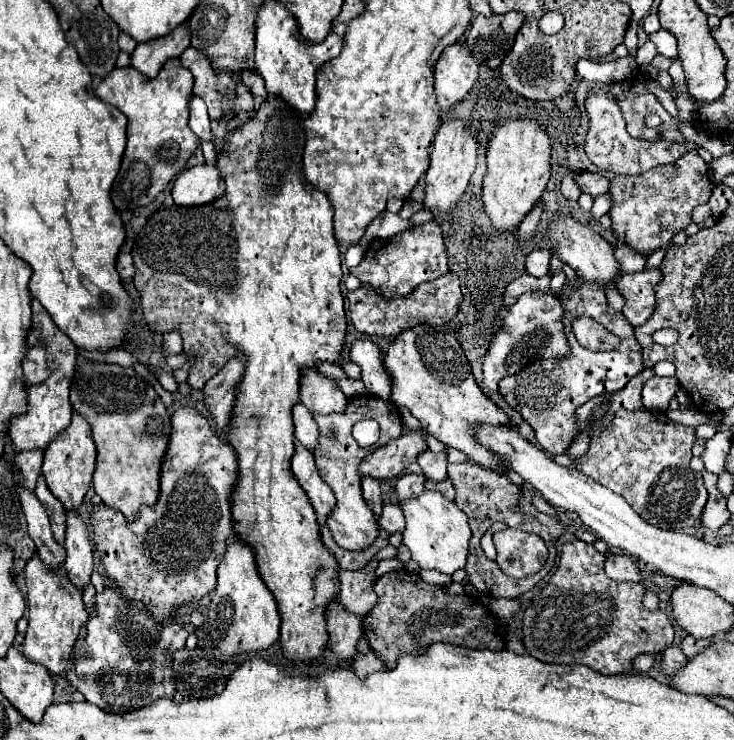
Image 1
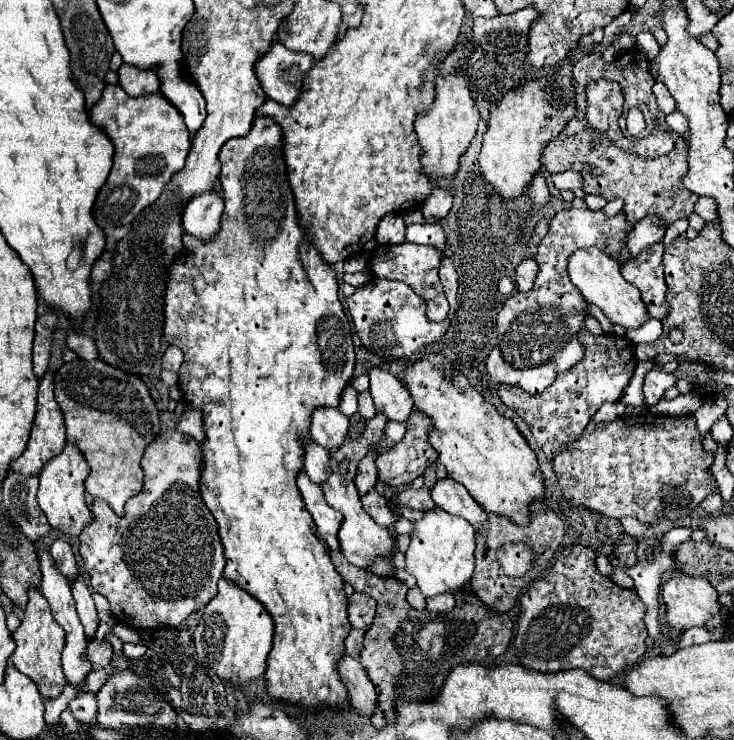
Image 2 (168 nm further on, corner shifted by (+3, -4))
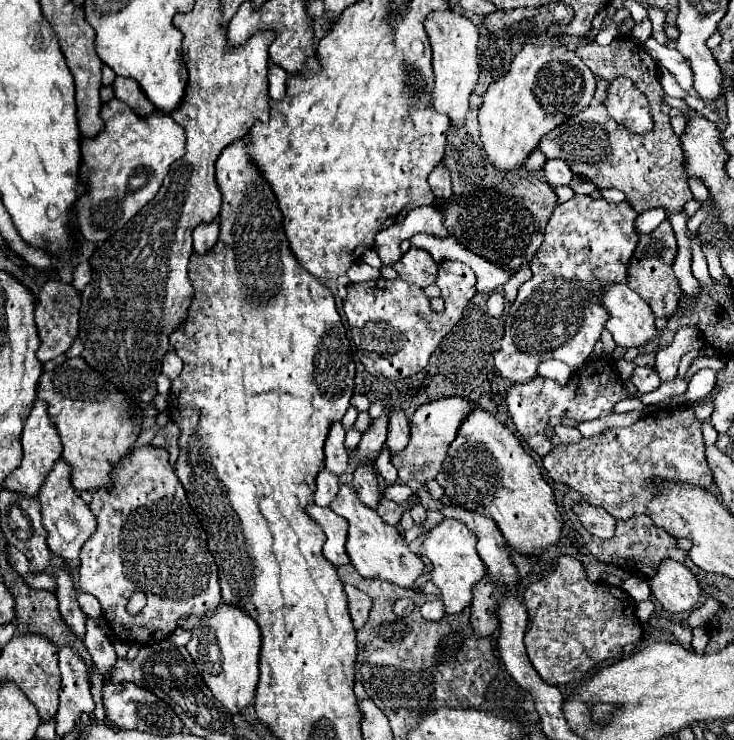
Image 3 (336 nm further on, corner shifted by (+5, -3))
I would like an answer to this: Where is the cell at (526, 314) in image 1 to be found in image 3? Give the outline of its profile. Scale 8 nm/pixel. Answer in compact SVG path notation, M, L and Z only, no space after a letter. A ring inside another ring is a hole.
M575 195L573 199L555 207L545 227L543 243L529 263L533 277L519 287L517 299L511 303L505 315L501 351L495 355L495 367L501 377L513 383L527 383L537 375L537 367L545 359L559 359L573 371L585 365L593 353L593 345L599 341L599 335L605 329L607 311L601 307L599 295L607 283L625 283L625 267L639 239L633 227L635 219L637 213L627 201L613 205L605 199L595 201L589 195Z

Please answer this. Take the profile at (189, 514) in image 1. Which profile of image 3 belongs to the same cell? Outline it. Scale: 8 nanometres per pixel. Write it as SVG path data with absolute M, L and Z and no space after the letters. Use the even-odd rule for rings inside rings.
M137 447L113 469L113 487L99 489L91 499L91 513L97 519L97 531L85 541L79 565L79 587L83 593L91 593L99 599L103 617L113 627L115 635L125 641L155 643L171 635L179 627L179 619L187 617L185 629L199 625L205 613L213 611L221 603L219 577L213 555L207 549L207 535L199 523L199 517L187 501L187 493L175 475L175 467L169 463L169 451L163 447ZM135 591L143 591L147 605L137 613L127 613L127 601Z

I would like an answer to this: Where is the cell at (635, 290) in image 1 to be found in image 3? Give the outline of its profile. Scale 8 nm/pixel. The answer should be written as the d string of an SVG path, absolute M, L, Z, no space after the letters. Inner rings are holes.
M665 219L653 233L639 237L637 249L635 249L633 259L627 267L627 285L633 291L637 291L651 305L655 317L673 315L673 311L677 309L679 297L681 297L679 283L677 283L677 279L673 275L673 269L671 269L671 265L675 261L675 255L677 255L677 241L675 241L669 219Z

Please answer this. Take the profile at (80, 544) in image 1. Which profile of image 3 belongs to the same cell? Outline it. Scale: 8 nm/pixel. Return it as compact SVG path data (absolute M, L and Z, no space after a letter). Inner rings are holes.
M87 617L87 623L85 623L83 643L85 643L85 647L87 647L87 651L89 651L91 659L93 659L93 663L97 665L97 669L103 675L109 675L113 663L117 661L117 655L115 655L115 649L111 645L111 641L103 633L103 629L91 617Z

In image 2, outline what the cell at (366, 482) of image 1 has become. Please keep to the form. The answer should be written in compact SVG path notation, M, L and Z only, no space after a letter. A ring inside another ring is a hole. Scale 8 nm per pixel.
M369 448L369 454L359 462L357 466L357 476L355 476L355 486L359 490L359 494L369 492L375 482L377 482L377 468L375 468L375 456L379 456L379 452L375 448Z

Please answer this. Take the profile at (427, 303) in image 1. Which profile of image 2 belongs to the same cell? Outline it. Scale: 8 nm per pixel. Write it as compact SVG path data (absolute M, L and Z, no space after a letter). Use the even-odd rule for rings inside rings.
M449 258L441 260L439 277L443 285L445 296L449 300L449 316L443 322L431 322L425 316L427 302L417 296L407 284L403 282L393 282L385 278L371 278L365 286L357 288L353 296L347 298L347 310L353 318L353 326L363 342L363 346L381 356L383 360L397 360L397 358L409 358L415 352L419 352L423 346L437 342L451 326L451 320L459 308L459 276L455 272L455 266Z

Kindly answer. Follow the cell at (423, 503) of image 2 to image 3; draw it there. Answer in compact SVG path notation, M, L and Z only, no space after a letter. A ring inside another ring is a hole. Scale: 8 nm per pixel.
M411 495L405 503L395 503L395 501L391 501L391 499L381 499L381 501L379 501L379 507L377 507L377 513L379 513L379 517L381 517L387 525L397 525L399 519L401 519L401 515L403 515L413 503L417 503L417 501L419 501L417 495Z

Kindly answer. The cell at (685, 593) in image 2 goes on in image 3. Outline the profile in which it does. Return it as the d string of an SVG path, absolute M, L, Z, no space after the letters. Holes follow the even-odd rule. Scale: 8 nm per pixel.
M665 559L651 579L651 591L667 613L693 611L701 599L701 587L689 567Z

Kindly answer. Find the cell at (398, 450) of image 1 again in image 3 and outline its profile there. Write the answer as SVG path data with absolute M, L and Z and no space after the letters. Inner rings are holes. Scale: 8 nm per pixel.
M447 397L447 399L437 399L427 405L421 405L413 413L413 417L409 421L409 425L411 425L409 445L401 453L391 455L391 463L399 471L399 481L407 483L409 479L415 479L425 485L427 481L435 479L435 475L441 471L441 463L447 457L447 449L449 449L451 441L455 439L463 417L471 411L473 405L475 403L465 397Z

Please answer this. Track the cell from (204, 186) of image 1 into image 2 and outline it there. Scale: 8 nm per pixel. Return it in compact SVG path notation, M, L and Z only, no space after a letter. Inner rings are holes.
M207 192L189 200L183 212L183 228L199 240L213 240L219 232L223 214L223 198L217 192Z

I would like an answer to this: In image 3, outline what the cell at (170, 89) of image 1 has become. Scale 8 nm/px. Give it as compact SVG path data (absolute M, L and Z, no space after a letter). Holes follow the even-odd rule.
M113 97L101 107L101 119L105 121L105 129L99 135L83 137L81 141L81 173L89 181L89 191L77 201L77 217L73 217L81 235L93 243L105 241L133 219L133 215L157 195L171 163L185 155L185 131L171 115L161 113L159 109L141 117Z

